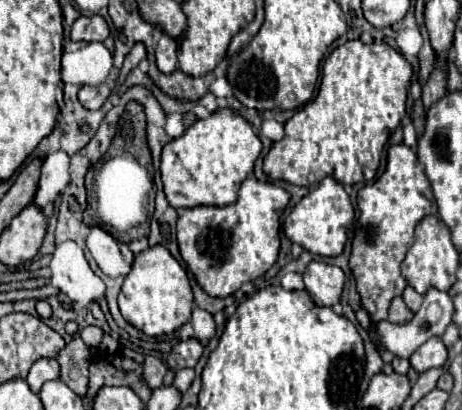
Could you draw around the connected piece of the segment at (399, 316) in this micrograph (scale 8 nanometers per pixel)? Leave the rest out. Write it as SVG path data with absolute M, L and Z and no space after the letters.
M393 298L391 308L389 308L389 322L393 324L407 324L407 320L411 320L413 312L405 306L403 298Z

